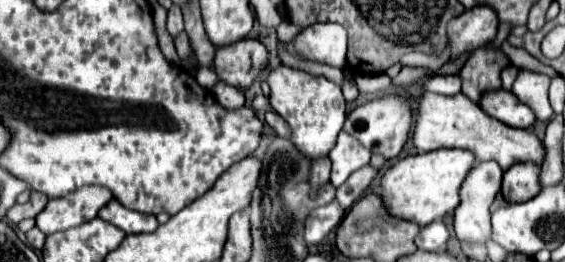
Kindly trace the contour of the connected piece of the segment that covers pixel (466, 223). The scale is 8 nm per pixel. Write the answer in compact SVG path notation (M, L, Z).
M489 161L477 163L473 167L473 173L469 173L465 179L465 185L461 187L461 205L455 209L455 233L459 241L467 241L471 245L487 245L487 241L491 241L489 207L501 189L501 175L501 167L495 161Z

